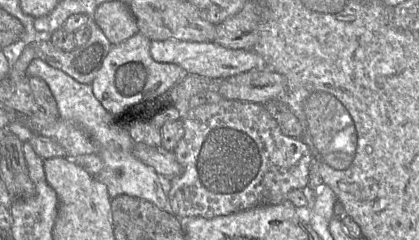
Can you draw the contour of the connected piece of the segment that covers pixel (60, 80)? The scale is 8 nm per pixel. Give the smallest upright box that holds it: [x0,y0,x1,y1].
[27,58,173,214]

